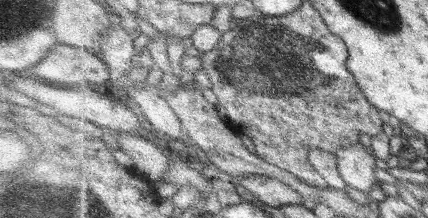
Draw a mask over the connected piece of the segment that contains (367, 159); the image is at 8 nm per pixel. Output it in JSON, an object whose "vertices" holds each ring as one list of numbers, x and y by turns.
{"vertices":[[362,144,338,150,339,170,349,188,358,189,362,193,376,195,376,169,378,158,370,153]]}

